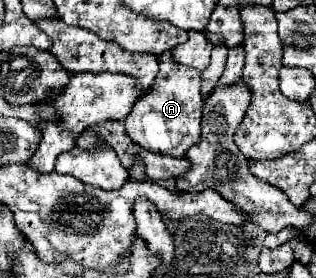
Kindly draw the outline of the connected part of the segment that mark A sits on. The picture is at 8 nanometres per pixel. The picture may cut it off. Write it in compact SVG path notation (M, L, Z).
M163 52L159 58L159 74L151 92L141 96L125 118L125 128L129 138L155 152L183 158L187 150L201 140L201 120L203 114L203 94L201 76L195 68L175 64L171 52Z

